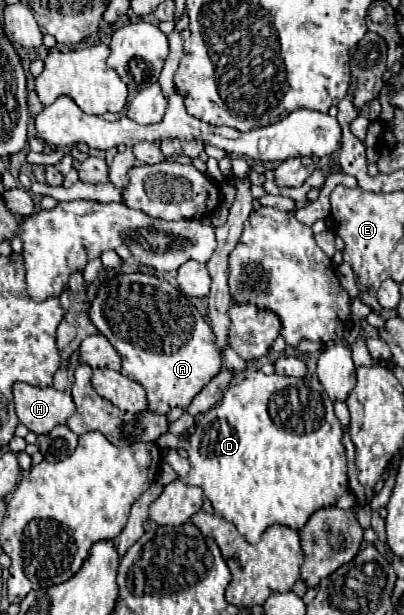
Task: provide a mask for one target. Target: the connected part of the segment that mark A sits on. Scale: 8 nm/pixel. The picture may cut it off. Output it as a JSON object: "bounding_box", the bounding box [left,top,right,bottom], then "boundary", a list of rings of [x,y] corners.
{"bounding_box":[89,273,223,413],"boundary":[[[143,273],[117,275],[115,279],[109,279],[99,287],[99,293],[91,303],[89,315],[99,333],[105,335],[121,355],[121,373],[137,381],[145,389],[151,411],[169,413],[169,409],[173,407],[187,409],[193,397],[221,371],[223,361],[221,351],[217,351],[217,343],[213,339],[213,329],[197,311],[197,307],[165,279],[157,279],[153,275]]]}

